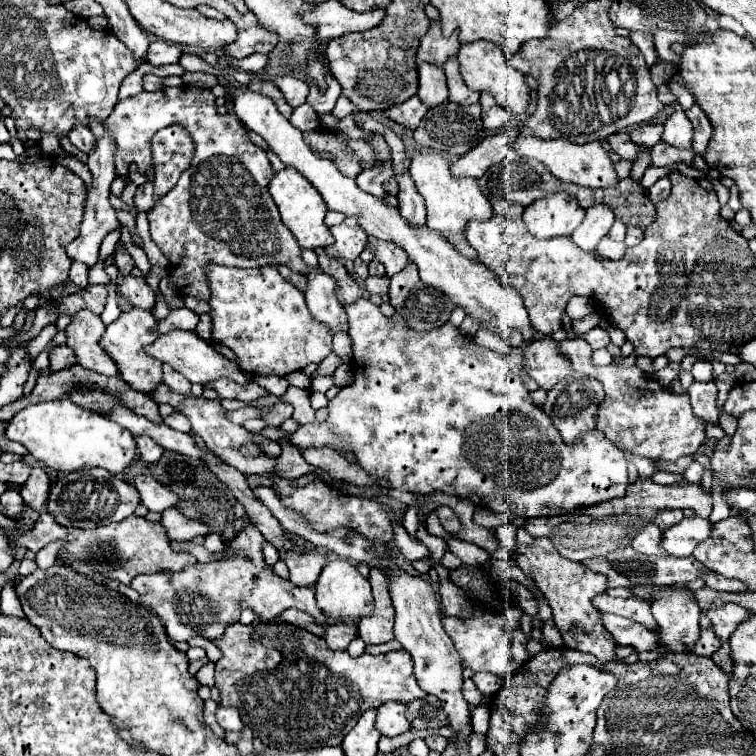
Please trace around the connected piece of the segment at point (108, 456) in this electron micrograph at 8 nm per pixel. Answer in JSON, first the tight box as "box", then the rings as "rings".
{"box":[6,399,136,473],"rings":[[[70,399],[36,403],[22,409],[8,423],[6,435],[8,439],[26,445],[30,455],[34,455],[40,463],[62,473],[90,467],[104,467],[110,473],[122,473],[132,463],[136,453],[136,443],[128,429],[96,411],[72,405]]]}

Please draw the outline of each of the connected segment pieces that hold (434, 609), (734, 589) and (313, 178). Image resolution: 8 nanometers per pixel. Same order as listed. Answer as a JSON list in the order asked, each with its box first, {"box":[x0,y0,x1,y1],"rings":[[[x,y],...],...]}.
[{"box":[380,557,472,743],"rings":[[[390,557],[381,560],[380,568],[390,579],[390,597],[396,609],[396,625],[394,625],[394,635],[402,643],[402,647],[412,655],[414,661],[414,675],[426,693],[432,693],[440,699],[442,709],[448,715],[450,729],[454,731],[452,741],[458,743],[466,739],[472,733],[472,719],[470,719],[470,705],[462,695],[462,661],[460,655],[456,653],[452,639],[446,635],[442,627],[442,617],[440,617],[440,601],[436,597],[436,591],[430,581],[424,581],[422,577],[414,577],[400,570]]]},{"box":[703,573,748,593],"rings":[[[711,573],[703,577],[706,585],[712,589],[722,592],[740,593],[748,591],[748,587],[742,581],[736,581],[734,578],[726,578],[722,575]]]},{"box":[228,87,536,343],"rings":[[[228,87],[228,93],[232,97],[232,107],[236,117],[252,131],[256,131],[270,149],[280,157],[280,161],[288,167],[294,167],[298,173],[302,173],[324,197],[330,211],[338,211],[344,217],[356,217],[358,225],[372,237],[392,241],[400,249],[404,249],[410,257],[410,261],[418,267],[420,279],[426,285],[432,285],[434,289],[440,289],[448,299],[454,301],[456,307],[462,307],[466,315],[470,315],[478,325],[496,331],[500,337],[508,329],[518,329],[522,333],[524,343],[530,343],[536,335],[536,331],[530,325],[528,313],[524,309],[522,297],[508,285],[500,285],[496,277],[492,277],[492,271],[486,269],[480,263],[472,263],[464,255],[460,255],[438,231],[428,229],[426,225],[416,227],[410,225],[398,211],[398,207],[388,205],[384,199],[374,197],[370,193],[364,193],[358,189],[356,181],[342,175],[336,165],[328,159],[322,159],[310,151],[310,147],[304,143],[302,131],[298,131],[286,117],[282,117],[274,105],[272,99],[258,95],[250,89],[232,89]]]}]

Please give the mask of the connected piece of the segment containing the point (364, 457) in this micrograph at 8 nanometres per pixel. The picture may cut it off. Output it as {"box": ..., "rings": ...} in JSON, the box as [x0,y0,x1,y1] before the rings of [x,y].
{"box":[290,297,628,517],"rings":[[[364,297],[346,305],[346,313],[358,373],[354,373],[354,383],[340,389],[328,403],[330,413],[324,423],[302,425],[290,437],[294,445],[354,451],[366,473],[376,479],[388,479],[398,491],[422,495],[442,491],[468,499],[474,505],[484,505],[496,513],[510,511],[524,517],[548,517],[624,497],[628,487],[624,453],[598,429],[584,433],[576,445],[566,445],[550,417],[532,403],[518,375],[522,369],[520,349],[510,357],[502,357],[478,345],[450,323],[432,331],[406,329],[394,319],[384,317]]]}

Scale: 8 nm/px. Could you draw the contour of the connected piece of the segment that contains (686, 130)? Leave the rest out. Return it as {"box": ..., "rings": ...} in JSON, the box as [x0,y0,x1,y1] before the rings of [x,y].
{"box":[662,111,692,149],"rings":[[[674,111],[670,117],[666,117],[662,141],[672,147],[692,149],[692,125],[684,111]]]}

